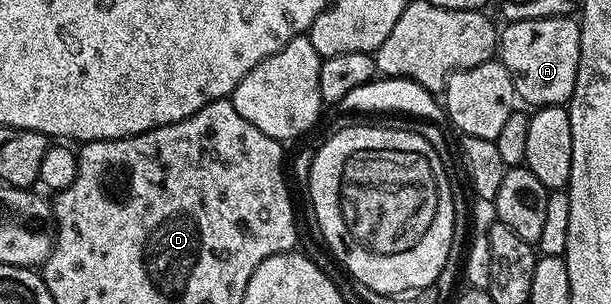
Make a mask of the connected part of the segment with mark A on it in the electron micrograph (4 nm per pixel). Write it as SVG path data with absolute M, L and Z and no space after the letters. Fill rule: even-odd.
M570 16L521 20L506 24L498 38L497 55L512 74L514 94L519 101L534 104L535 109L565 105L576 86L576 70L580 66L579 21Z

